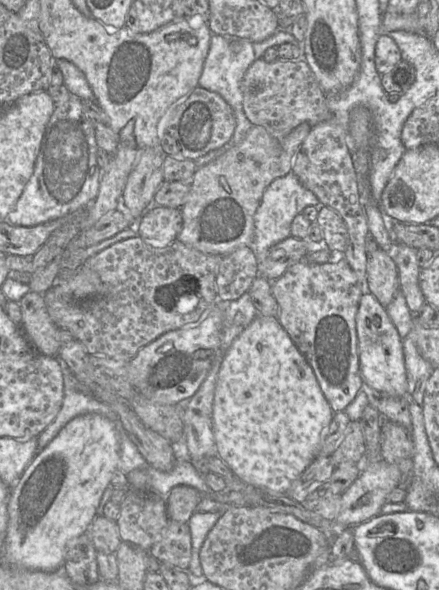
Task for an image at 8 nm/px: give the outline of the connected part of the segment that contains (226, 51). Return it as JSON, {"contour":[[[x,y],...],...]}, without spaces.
{"contour":[[[218,34],[211,35],[209,52],[204,62],[198,86],[206,90],[216,92],[222,96],[234,112],[236,128],[228,143],[218,149],[208,152],[196,160],[193,160],[197,168],[214,161],[224,154],[229,148],[240,144],[252,127],[252,123],[247,119],[243,111],[243,95],[240,86],[247,69],[255,61],[255,51],[253,48],[254,43],[256,42],[251,42],[237,37],[224,37]]]}

